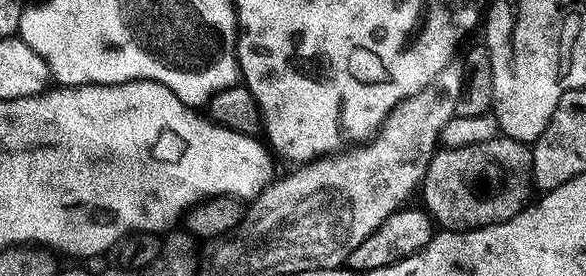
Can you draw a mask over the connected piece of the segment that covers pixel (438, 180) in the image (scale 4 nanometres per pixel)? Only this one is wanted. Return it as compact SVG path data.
M507 137L478 145L444 147L432 156L424 174L422 195L423 191L423 206L443 230L473 231L510 221L533 198L532 148Z

